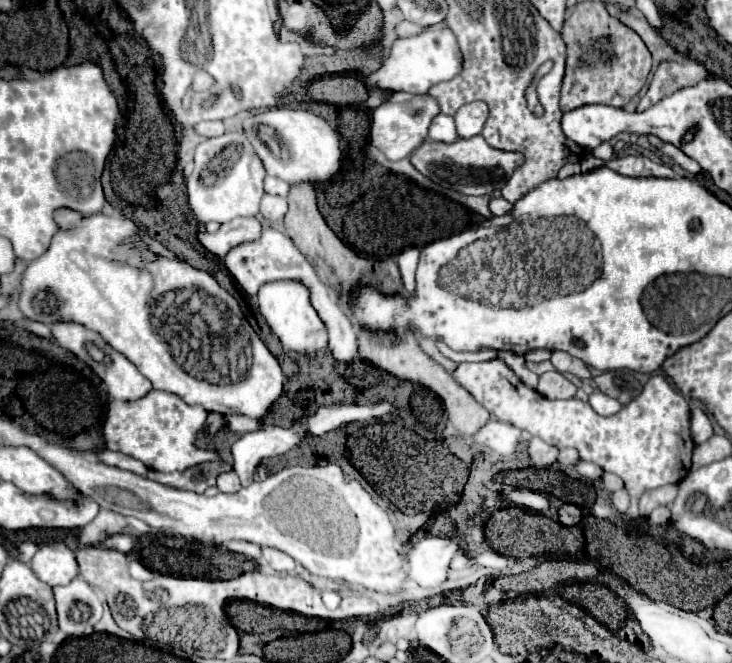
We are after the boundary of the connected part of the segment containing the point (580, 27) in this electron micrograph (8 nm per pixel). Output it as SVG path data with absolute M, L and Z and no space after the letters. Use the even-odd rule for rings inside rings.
M602 2L576 4L572 16L562 28L562 38L568 46L566 74L562 82L560 110L568 112L584 104L604 104L622 108L646 84L652 58L642 38L616 16L608 14Z

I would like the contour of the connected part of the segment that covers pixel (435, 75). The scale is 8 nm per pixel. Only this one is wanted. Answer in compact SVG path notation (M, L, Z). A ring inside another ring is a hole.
M446 22L426 28L420 36L398 38L388 56L384 56L380 70L372 72L366 78L366 84L380 86L384 90L400 90L400 92L428 92L434 84L452 80L462 72L462 52L458 50L458 42Z

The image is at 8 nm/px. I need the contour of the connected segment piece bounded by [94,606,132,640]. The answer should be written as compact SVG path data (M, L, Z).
M108 606L104 608L104 616L100 618L100 622L94 626L96 632L106 632L106 634L112 634L112 636L118 636L118 638L126 638L126 640L132 640L130 634L126 634L122 628L118 628L118 624L114 622Z

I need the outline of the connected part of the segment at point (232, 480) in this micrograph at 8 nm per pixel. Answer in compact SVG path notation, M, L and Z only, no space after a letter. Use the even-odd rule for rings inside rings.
M234 472L222 474L222 476L218 476L218 488L222 492L226 492L226 494L234 494L234 492L240 490L240 480L238 480L238 476Z

